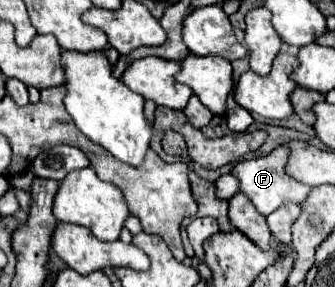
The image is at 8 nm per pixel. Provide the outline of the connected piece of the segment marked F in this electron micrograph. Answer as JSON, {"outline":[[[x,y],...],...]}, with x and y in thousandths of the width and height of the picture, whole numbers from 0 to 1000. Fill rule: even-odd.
{"outline":[[[848,498],[848,505],[830,505],[812,533],[800,540],[782,540],[782,547],[764,547],[764,554],[734,554],[734,561],[716,561],[693,603],[710,617],[716,631],[716,666],[728,679],[740,679],[740,693],[758,707],[758,721],[770,728],[776,749],[806,749],[812,735],[824,735],[836,714],[848,707],[884,707],[884,714],[901,714],[913,679],[925,672],[925,652],[913,652],[907,638],[890,638],[884,624],[872,624],[866,610],[854,610],[854,561],[860,561],[860,540],[866,540],[866,512]]]}

